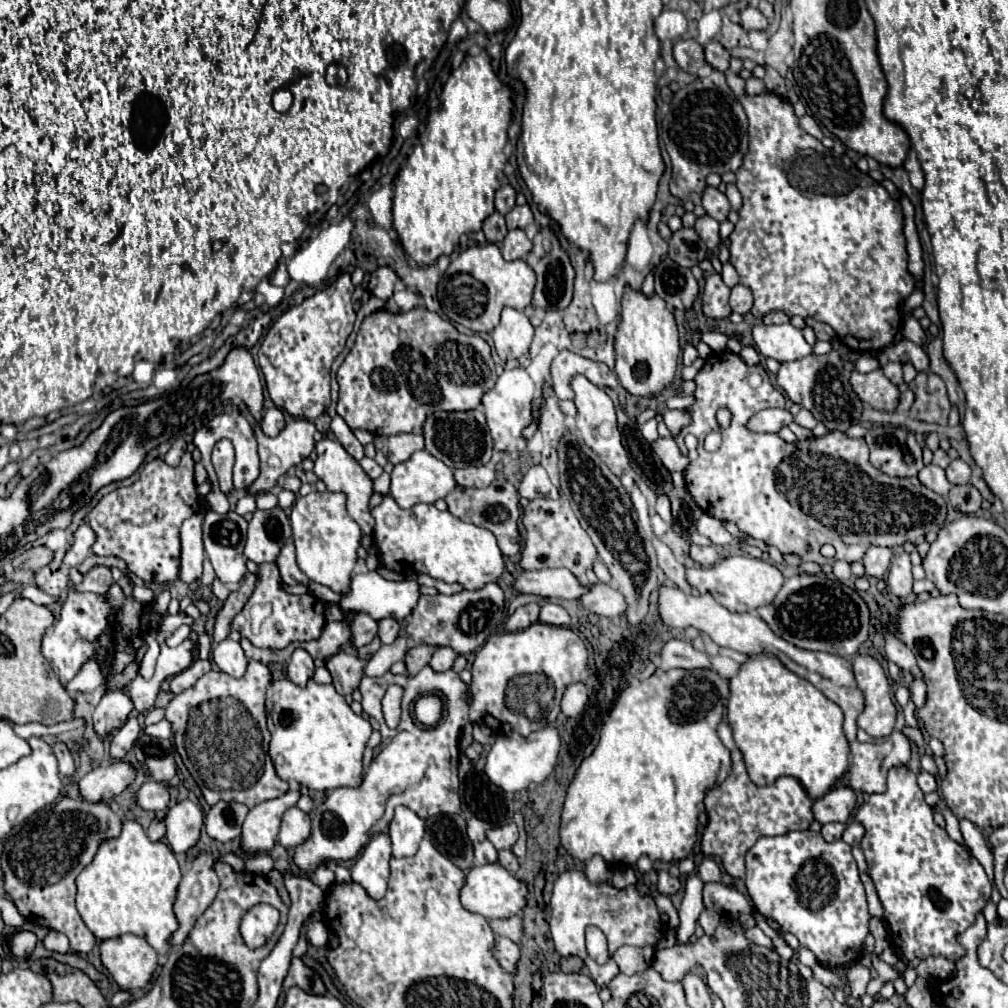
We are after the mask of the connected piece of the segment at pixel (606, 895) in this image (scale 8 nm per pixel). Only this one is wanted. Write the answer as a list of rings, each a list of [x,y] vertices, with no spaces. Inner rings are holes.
[[[577,870],[563,872],[557,878],[557,882],[553,886],[553,896],[551,896],[549,926],[553,932],[555,951],[561,957],[579,956],[585,962],[585,966],[589,968],[595,984],[601,988],[607,986],[619,974],[619,966],[615,964],[613,958],[605,966],[599,966],[589,958],[587,948],[585,948],[585,926],[587,924],[595,924],[597,928],[601,928],[605,932],[611,956],[623,944],[657,946],[659,938],[663,936],[661,918],[659,918],[653,898],[641,896],[637,892],[637,888],[633,888],[633,886],[629,886],[625,890],[615,890],[609,884],[589,884],[589,880],[585,878],[583,872],[577,872]]]

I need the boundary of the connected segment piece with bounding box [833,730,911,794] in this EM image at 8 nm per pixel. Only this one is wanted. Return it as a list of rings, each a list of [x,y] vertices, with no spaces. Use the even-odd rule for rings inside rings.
[[[897,730],[891,736],[887,736],[883,742],[867,742],[867,744],[853,742],[851,744],[851,766],[849,766],[849,772],[847,772],[845,778],[839,778],[833,784],[833,788],[843,784],[843,786],[849,786],[849,788],[865,792],[865,794],[879,794],[885,788],[885,778],[887,778],[889,768],[905,766],[909,758],[911,758],[911,742],[907,740],[907,736],[903,732],[897,732]]]

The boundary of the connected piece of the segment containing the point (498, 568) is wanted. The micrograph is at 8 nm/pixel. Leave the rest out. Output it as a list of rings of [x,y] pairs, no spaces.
[[[385,496],[371,514],[375,518],[373,540],[379,544],[379,560],[389,570],[407,572],[407,576],[423,572],[435,580],[459,582],[465,590],[479,590],[489,582],[497,582],[505,570],[503,554],[489,530],[463,522],[449,512],[439,512],[433,504],[403,510],[393,496]]]

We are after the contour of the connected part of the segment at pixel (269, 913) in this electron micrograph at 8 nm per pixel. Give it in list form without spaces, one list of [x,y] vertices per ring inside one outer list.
[[[257,904],[253,906],[241,922],[241,934],[249,948],[257,948],[257,944],[265,944],[273,930],[277,928],[279,912],[269,904]]]

